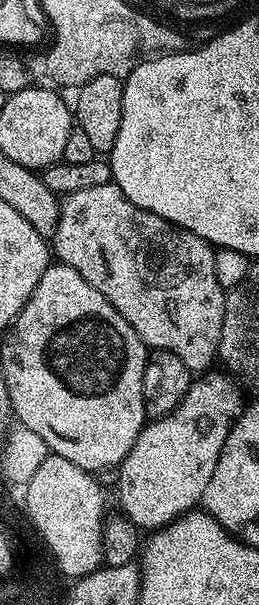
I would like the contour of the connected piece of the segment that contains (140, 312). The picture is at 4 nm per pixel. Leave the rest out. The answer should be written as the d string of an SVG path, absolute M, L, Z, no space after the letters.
M114 181L99 184L99 188L83 188L83 192L70 194L60 203L60 208L61 215L57 217L57 229L51 235L52 253L56 257L58 254L61 257L58 259L64 265L75 268L75 272L79 272L79 276L83 276L83 280L87 280L87 284L91 284L91 288L95 288L103 295L115 308L115 312L119 312L119 316L123 316L123 320L127 320L127 324L131 324L131 328L135 328L135 332L141 337L141 341L145 343L146 347L175 352L175 356L179 356L179 360L183 360L183 364L190 372L206 371L213 358L215 360L218 357L217 349L223 332L225 296L227 293L226 287L219 284L219 276L215 276L214 247L204 242L199 236L187 232L182 226L176 226L173 222L163 220L163 216L155 216L151 212L131 204L131 200L127 200L127 196L123 196L123 192Z

